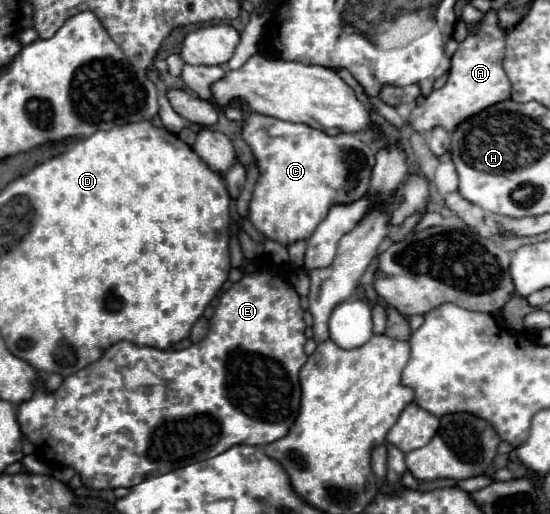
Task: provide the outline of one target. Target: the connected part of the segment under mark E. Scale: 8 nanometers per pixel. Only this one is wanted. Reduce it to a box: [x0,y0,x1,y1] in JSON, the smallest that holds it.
[17,267,307,489]

